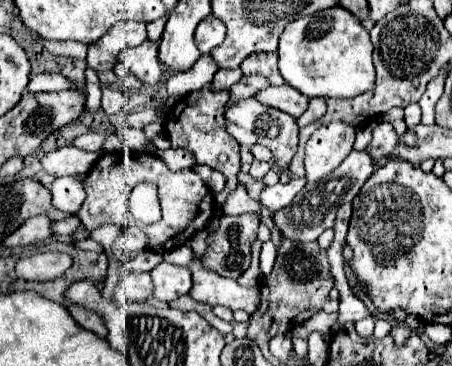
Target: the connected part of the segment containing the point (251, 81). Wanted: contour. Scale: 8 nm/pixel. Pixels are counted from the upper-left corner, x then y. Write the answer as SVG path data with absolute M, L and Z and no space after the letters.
M243 76L243 78L229 90L231 96L229 96L229 100L227 100L227 108L231 106L231 102L249 98L249 96L253 96L253 92L265 88L267 84L269 84L269 82L267 82L265 78L261 78L261 76Z

